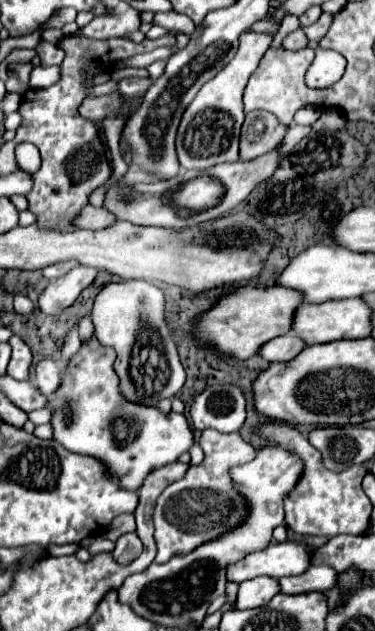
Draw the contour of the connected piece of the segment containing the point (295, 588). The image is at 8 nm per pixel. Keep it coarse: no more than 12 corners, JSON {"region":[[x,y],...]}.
{"region":[[312,566],[280,580],[284,594],[328,592],[338,572]]}

